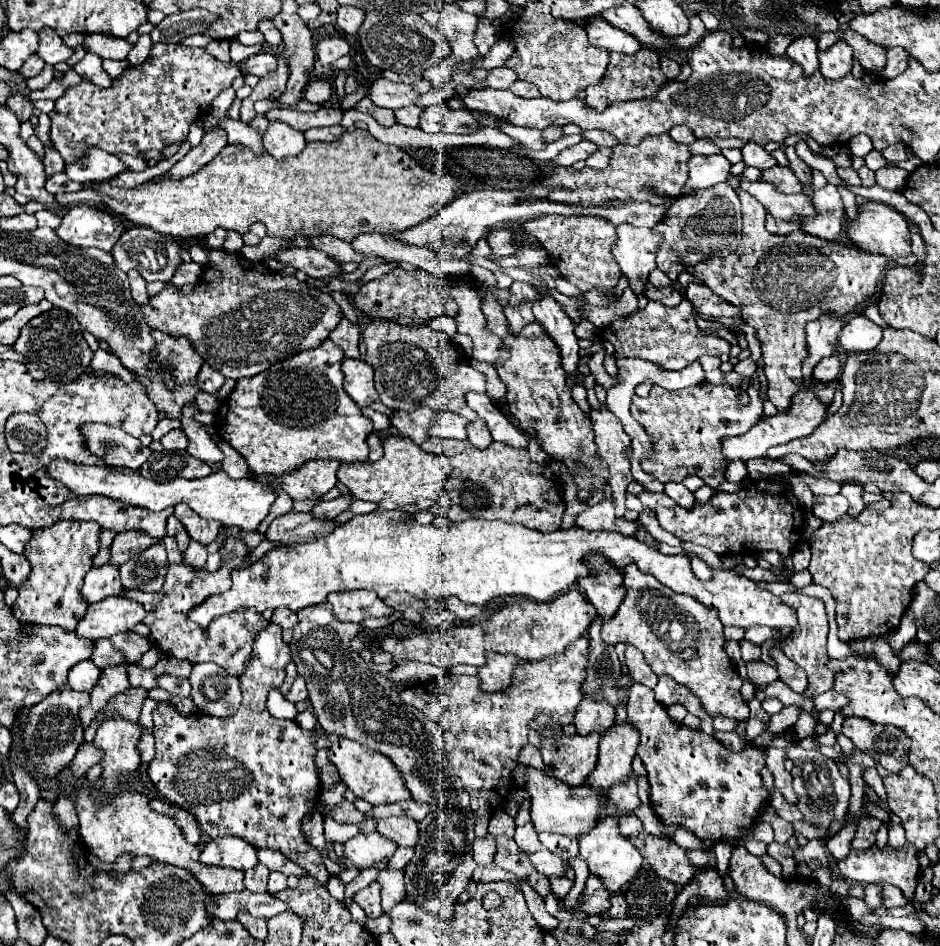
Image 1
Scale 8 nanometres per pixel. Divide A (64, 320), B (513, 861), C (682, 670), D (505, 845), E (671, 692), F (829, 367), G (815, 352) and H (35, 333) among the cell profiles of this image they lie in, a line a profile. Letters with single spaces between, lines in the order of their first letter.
A H
B D
C
E
F
G

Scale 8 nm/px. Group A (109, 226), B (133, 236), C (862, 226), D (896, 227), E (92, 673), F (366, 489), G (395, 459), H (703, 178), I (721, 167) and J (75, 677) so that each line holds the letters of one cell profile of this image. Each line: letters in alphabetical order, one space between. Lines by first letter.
A
B
C D
E J
F G
H I

